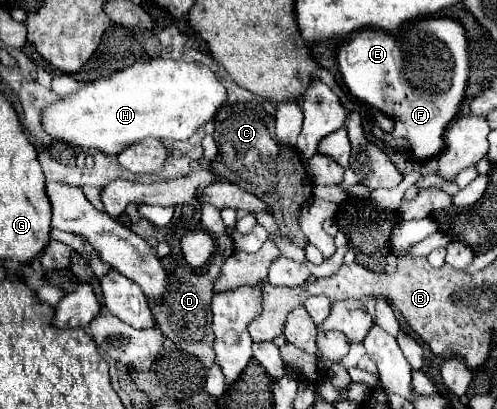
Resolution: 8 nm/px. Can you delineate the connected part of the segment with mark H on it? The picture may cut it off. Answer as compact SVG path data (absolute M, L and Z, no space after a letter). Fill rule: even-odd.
M152 59L144 63L134 63L110 77L100 77L82 83L82 87L42 111L42 129L56 141L64 145L96 149L102 153L120 153L128 145L142 141L146 137L184 141L194 135L194 131L206 125L226 101L226 89L218 83L216 75L200 63L186 63L174 59Z

